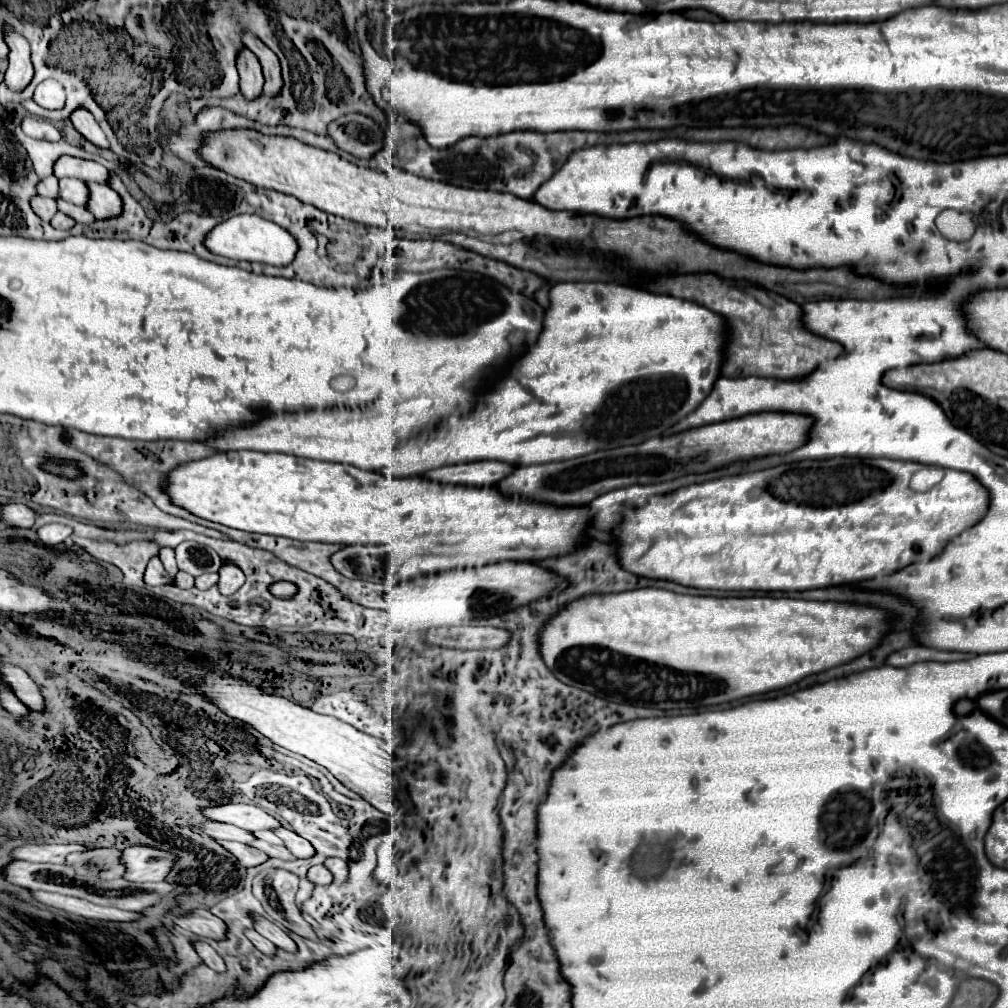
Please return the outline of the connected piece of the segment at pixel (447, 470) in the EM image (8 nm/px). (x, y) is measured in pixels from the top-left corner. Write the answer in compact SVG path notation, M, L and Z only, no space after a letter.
M479 460L453 466L441 466L423 474L423 478L439 484L467 484L467 486L495 486L509 476L515 466L497 460Z

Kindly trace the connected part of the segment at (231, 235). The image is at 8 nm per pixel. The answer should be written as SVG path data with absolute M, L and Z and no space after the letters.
M239 214L239 216L233 216L229 220L217 224L205 236L203 244L213 254L219 254L225 258L261 262L261 264L271 264L271 266L287 266L297 254L297 242L287 230L283 230L275 222L259 218L255 214Z

